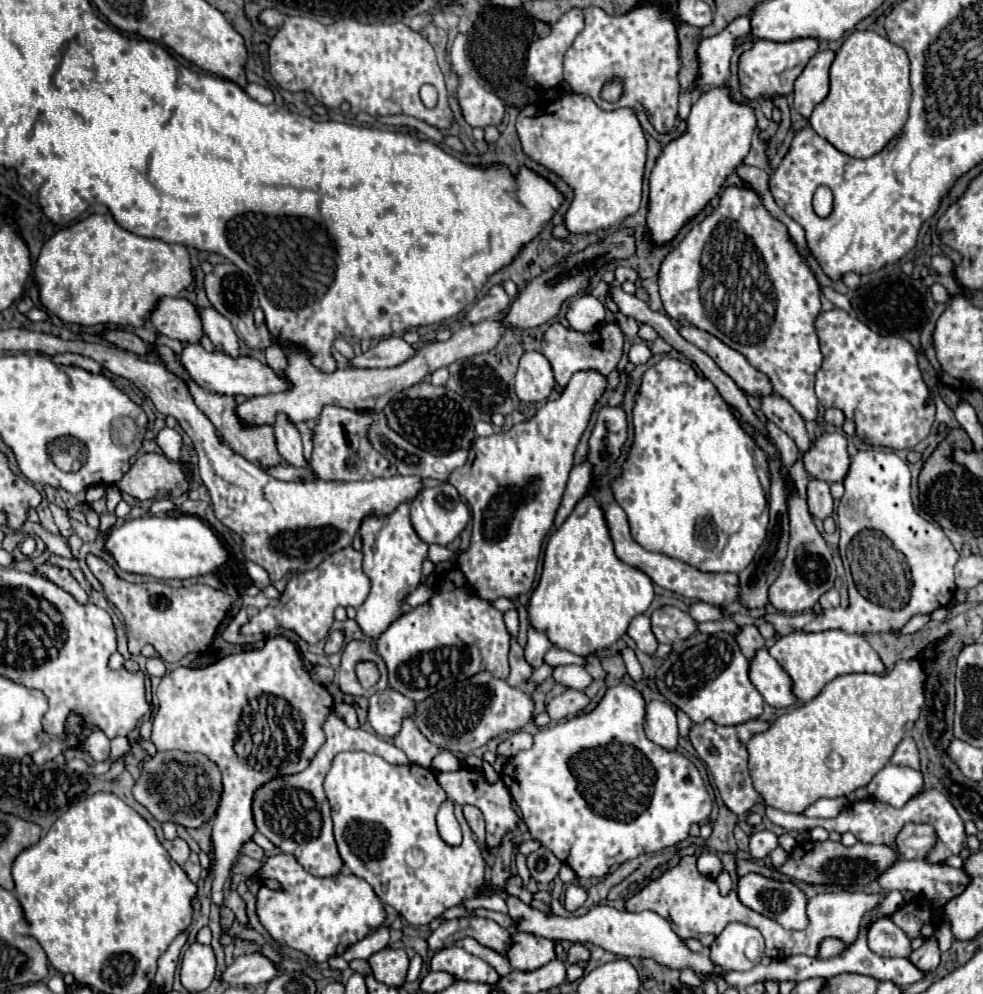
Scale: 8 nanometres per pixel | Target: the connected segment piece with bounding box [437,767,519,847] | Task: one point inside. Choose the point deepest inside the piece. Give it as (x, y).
(463, 786)

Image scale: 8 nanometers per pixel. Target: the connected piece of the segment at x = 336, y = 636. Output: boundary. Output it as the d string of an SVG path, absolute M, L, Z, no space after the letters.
M331 631L329 637L327 637L327 643L325 643L323 651L325 651L325 655L333 655L333 653L339 653L343 649L343 645L345 645L343 635L339 631Z

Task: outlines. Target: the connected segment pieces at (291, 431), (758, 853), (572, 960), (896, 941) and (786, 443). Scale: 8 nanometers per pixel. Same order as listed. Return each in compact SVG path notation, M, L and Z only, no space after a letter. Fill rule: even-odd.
M277 413L273 429L275 429L275 441L281 457L293 467L307 467L307 461L303 459L303 449L301 449L301 433L285 413Z
M759 831L751 835L751 843L749 843L749 855L759 861L763 857L767 857L773 849L777 847L777 835L773 835L771 831Z
M573 943L573 945L569 947L569 951L567 951L567 963L569 963L569 965L577 965L577 963L583 961L585 957L591 957L591 953L589 953L589 949L587 949L585 945Z
M881 917L869 927L869 945L881 957L909 957L911 953L911 939L891 917Z
M771 421L765 423L765 429L767 429L767 435L771 437L771 441L777 445L777 449L779 449L779 453L783 457L783 463L787 467L791 467L795 463L795 459L799 457L799 449L797 449L795 441L785 431L781 431L775 423L771 423Z

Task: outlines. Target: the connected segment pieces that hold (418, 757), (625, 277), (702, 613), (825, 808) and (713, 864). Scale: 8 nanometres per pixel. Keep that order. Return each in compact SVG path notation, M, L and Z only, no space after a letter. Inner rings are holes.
M401 727L401 731L393 737L393 743L405 751L411 763L417 763L421 767L431 767L433 757L439 753L439 749L431 745L417 727Z
M617 267L615 269L615 281L617 283L625 283L625 281L637 281L639 279L639 273L635 271L635 269L631 269L631 267Z
M697 601L689 607L689 615L697 621L697 623L705 623L705 621L717 621L717 619L723 619L721 615L721 609L715 607L715 605L707 605L703 601Z
M835 797L835 799L819 799L815 805L805 809L807 817L835 817L849 805L847 797Z
M703 853L703 855L699 855L699 859L697 859L697 869L703 873L703 875L707 875L707 877L717 877L717 873L723 869L723 865L717 865L717 863L721 863L715 855L709 855L709 853Z

